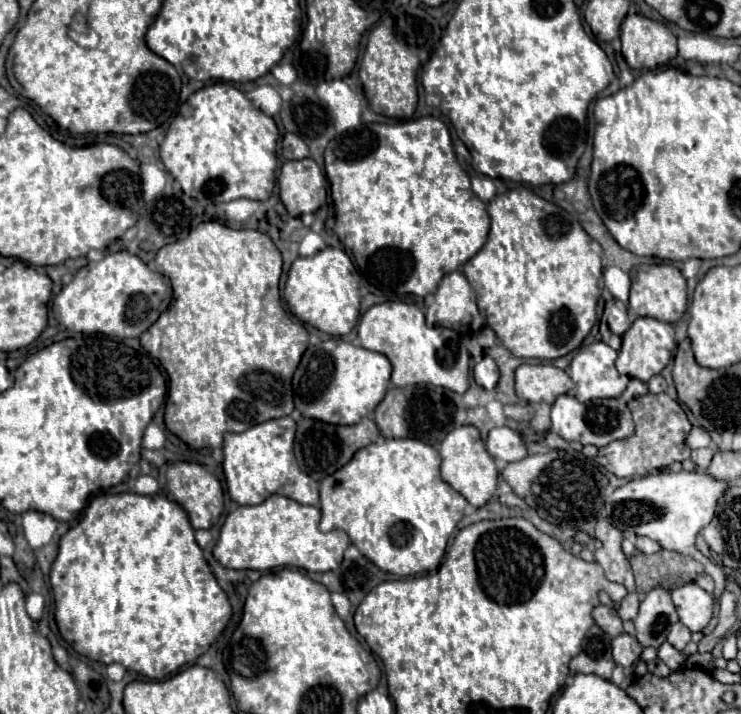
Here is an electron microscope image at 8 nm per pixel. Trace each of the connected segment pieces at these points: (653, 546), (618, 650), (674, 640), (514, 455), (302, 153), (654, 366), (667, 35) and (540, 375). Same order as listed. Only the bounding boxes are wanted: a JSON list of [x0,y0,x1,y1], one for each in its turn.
[[636,536,660,554],[612,634,642,668],[668,622,690,650],[486,426,528,462],[282,132,308,160],[616,318,675,382],[620,14,676,70],[516,364,574,404]]

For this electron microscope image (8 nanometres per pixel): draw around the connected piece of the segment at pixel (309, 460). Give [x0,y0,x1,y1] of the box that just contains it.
[296,418,378,480]

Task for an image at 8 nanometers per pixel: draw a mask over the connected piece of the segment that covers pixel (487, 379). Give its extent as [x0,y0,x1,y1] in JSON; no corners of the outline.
[472,356,500,390]

